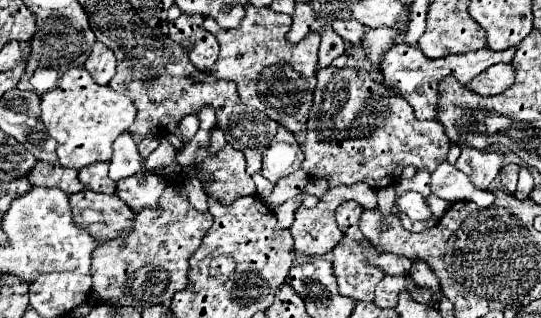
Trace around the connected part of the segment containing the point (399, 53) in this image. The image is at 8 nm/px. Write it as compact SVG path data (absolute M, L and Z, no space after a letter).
M405 43L393 45L381 59L381 73L385 77L383 85L393 89L397 95L405 97L407 103L413 107L415 117L425 119L437 119L439 109L439 81L447 75L453 75L461 85L465 85L465 53L447 55L441 59L429 59L421 53L419 47L409 47Z

